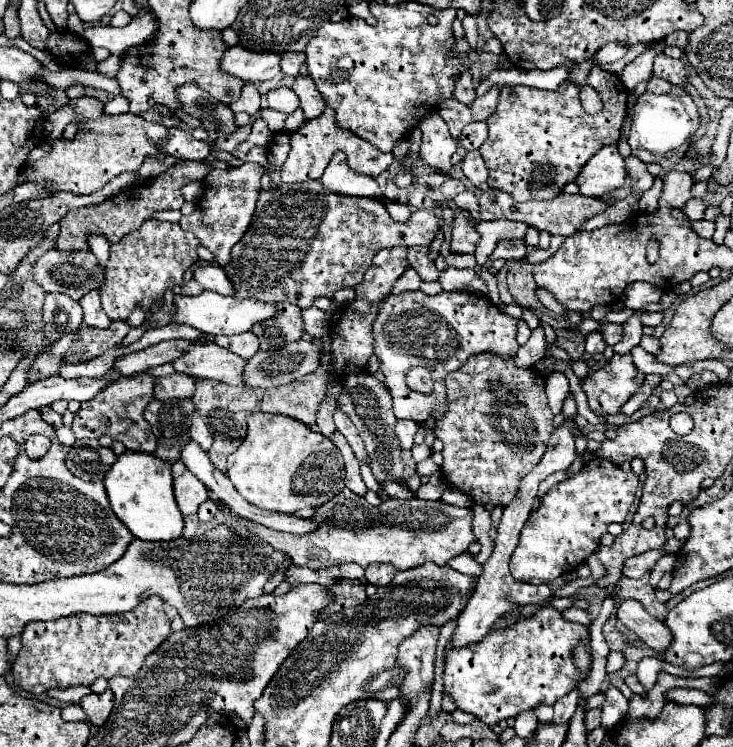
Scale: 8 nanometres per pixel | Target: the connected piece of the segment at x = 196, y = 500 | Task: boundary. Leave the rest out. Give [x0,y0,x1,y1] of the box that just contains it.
[172,463,208,515]

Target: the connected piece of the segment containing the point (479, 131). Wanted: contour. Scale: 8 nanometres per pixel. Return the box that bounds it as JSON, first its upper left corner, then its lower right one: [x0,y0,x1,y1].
[460,123,488,151]

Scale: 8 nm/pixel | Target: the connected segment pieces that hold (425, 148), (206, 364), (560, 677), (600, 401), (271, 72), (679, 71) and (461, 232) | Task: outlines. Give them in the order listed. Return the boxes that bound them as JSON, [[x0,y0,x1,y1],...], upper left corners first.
[[420,111,454,175],[172,341,246,385],[444,607,588,727],[582,353,644,415],[220,45,280,83],[654,53,686,87],[450,215,480,253]]

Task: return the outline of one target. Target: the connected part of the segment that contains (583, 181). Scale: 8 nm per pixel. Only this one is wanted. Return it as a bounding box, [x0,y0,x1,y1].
[576,145,626,197]

